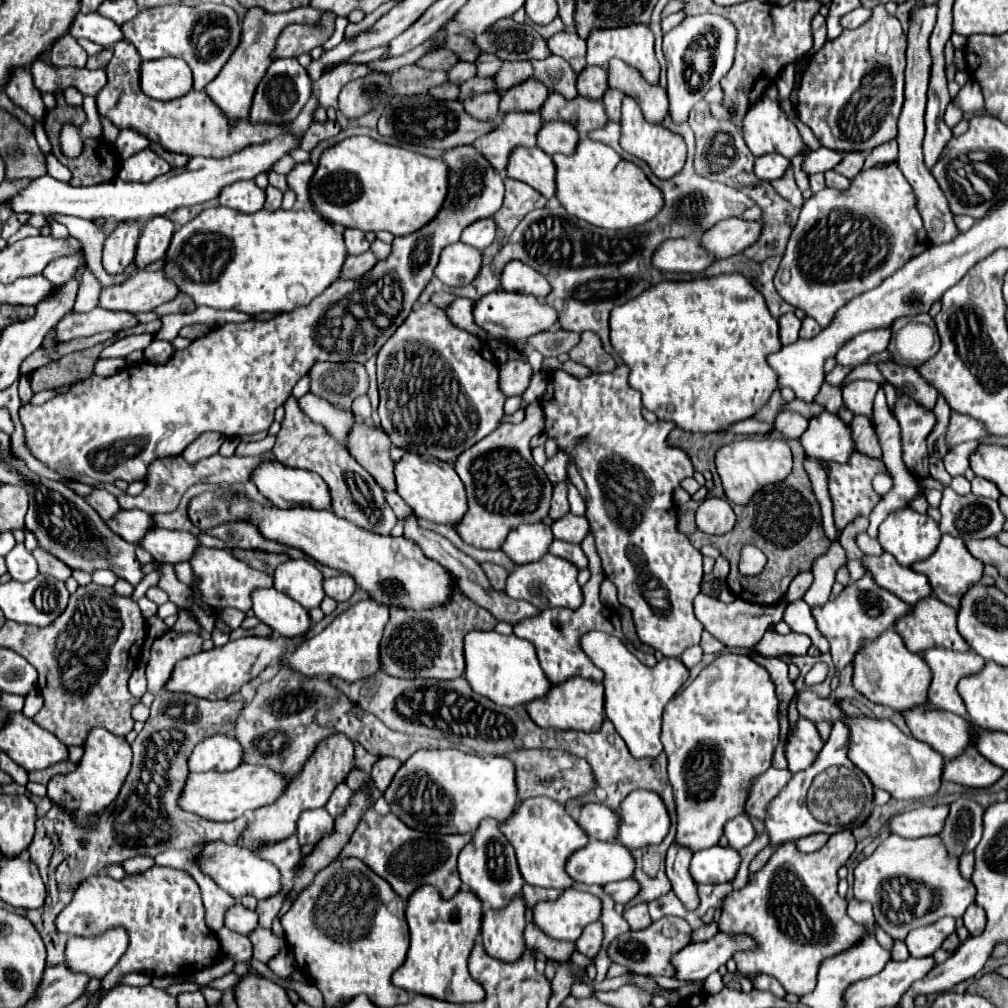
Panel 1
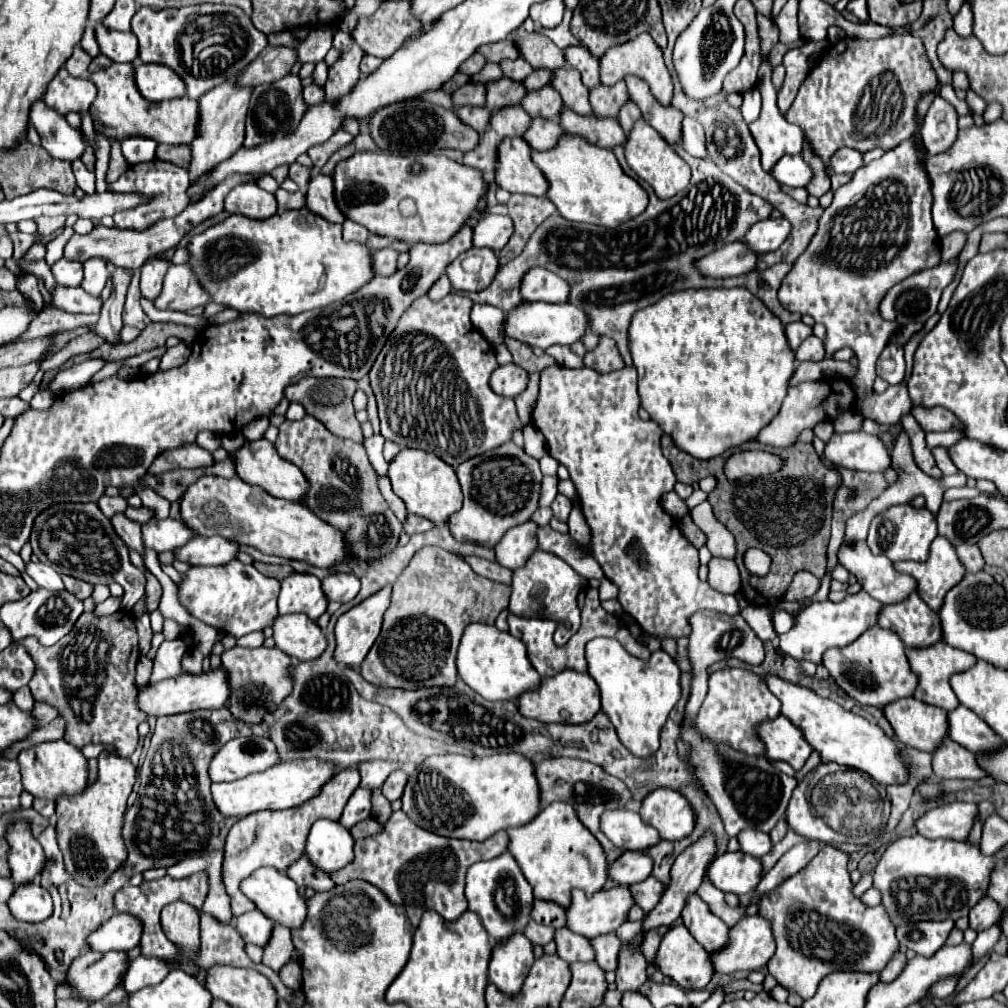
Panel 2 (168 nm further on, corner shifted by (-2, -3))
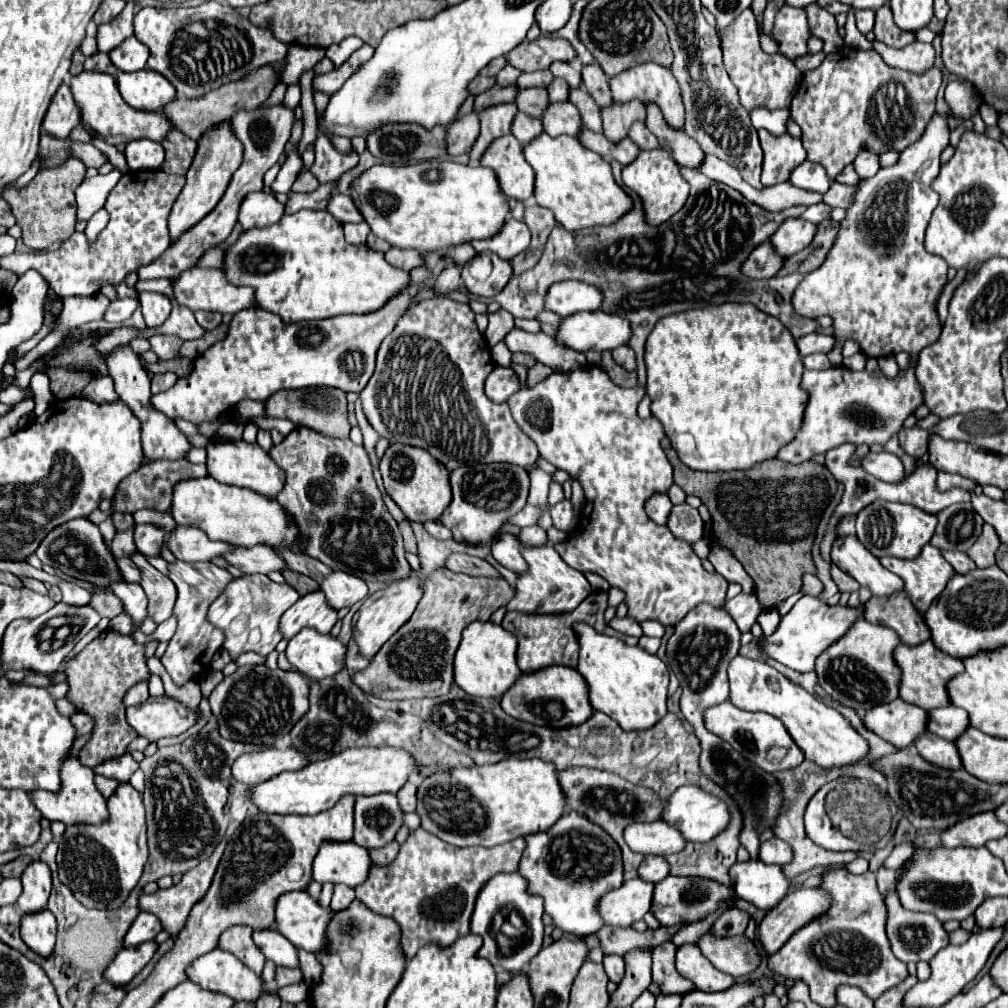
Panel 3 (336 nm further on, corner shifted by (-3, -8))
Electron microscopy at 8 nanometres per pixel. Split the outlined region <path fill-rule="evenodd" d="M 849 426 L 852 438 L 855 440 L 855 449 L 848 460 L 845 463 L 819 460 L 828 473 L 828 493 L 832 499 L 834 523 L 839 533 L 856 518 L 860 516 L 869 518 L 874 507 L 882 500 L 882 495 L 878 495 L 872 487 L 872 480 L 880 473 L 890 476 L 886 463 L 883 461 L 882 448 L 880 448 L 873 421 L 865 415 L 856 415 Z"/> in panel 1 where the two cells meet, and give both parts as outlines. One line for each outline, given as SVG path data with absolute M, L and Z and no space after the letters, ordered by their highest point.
M856 415L849 424L855 448L869 457L883 458L874 423L865 415Z
M855 448L845 463L824 460L819 460L819 462L828 473L828 493L832 499L832 511L834 511L834 523L836 523L837 531L841 533L860 516L869 518L874 507L882 500L882 495L878 495L872 487L872 480L880 473L890 476L883 458L869 457Z

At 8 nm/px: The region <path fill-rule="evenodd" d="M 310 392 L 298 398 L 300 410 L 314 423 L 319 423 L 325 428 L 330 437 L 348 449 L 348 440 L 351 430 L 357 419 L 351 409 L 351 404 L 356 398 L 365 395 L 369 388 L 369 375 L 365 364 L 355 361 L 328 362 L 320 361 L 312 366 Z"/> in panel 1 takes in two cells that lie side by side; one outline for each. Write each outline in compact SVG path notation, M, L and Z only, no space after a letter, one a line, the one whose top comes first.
M320 361L312 366L310 392L315 393L340 408L351 408L356 398L365 395L369 388L369 375L365 364L355 361L328 362Z
M308 392L298 398L300 410L314 423L325 428L330 437L348 449L351 430L357 419L351 408L340 408L315 393Z

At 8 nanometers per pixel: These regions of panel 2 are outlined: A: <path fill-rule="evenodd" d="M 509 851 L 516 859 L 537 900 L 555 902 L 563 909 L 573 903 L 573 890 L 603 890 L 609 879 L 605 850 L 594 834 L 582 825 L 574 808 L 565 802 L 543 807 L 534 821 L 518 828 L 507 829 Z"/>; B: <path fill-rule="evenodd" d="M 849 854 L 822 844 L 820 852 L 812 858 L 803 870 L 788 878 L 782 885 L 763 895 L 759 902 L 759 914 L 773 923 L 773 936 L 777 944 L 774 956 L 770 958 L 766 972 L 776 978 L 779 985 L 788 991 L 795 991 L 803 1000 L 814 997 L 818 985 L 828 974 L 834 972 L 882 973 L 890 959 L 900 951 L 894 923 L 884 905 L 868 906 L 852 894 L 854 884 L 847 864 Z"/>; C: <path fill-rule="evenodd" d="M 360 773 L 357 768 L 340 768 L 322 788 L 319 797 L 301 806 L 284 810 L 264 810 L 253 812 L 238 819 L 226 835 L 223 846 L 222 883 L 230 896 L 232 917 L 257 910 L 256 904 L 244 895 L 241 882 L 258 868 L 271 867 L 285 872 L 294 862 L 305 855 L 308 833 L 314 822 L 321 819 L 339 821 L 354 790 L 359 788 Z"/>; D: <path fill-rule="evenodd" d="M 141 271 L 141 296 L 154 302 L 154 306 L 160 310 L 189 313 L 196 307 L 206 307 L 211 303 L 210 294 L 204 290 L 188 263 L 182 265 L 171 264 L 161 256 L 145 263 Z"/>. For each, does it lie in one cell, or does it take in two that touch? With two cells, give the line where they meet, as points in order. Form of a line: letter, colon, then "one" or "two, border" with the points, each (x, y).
A: one
B: one
C: one
D: two, border (169, 263), (162, 281), (161, 292), (154, 301)

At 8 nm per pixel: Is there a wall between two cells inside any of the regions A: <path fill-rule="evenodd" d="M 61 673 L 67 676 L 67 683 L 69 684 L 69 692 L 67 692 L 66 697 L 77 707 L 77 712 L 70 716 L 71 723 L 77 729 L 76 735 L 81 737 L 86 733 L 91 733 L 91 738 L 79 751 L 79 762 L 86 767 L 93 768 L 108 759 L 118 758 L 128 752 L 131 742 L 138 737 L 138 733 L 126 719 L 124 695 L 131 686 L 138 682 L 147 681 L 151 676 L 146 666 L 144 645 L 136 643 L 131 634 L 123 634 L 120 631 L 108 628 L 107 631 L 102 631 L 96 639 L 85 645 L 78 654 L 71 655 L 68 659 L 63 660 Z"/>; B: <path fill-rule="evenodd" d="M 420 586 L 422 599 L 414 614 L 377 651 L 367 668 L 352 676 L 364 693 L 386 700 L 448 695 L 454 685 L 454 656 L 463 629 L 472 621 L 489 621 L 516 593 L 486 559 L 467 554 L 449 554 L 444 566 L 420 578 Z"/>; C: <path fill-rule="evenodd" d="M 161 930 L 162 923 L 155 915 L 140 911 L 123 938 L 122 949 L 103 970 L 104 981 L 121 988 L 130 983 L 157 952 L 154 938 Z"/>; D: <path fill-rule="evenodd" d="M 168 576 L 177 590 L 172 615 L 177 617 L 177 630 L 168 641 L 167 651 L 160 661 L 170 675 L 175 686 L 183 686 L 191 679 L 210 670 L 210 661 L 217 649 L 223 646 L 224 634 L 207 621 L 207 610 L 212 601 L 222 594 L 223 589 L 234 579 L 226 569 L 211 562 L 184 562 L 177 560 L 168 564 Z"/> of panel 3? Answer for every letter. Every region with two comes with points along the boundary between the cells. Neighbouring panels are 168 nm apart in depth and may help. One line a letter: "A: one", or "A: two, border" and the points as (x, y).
A: two, border (77, 712), (85, 712), (92, 719), (93, 723), (90, 732)
B: two, border (444, 566), (466, 574), (501, 578)
C: two, border (153, 940), (137, 945), (122, 948)
D: one

